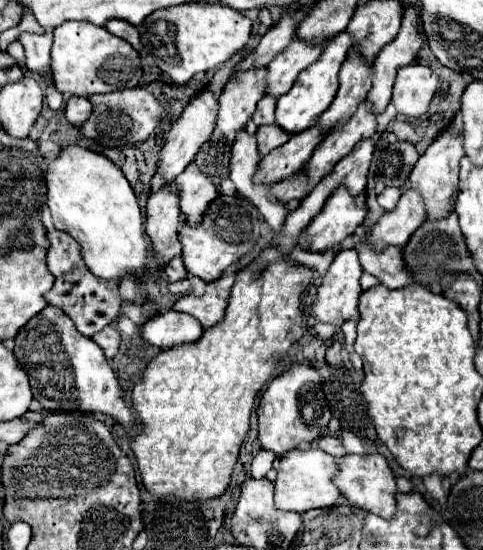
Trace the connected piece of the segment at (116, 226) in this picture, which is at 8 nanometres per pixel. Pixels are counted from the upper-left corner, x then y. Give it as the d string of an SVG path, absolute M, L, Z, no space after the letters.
M72 143L50 161L46 187L54 227L70 233L80 243L84 261L96 277L108 283L120 283L124 275L140 277L148 249L144 217L136 195L118 165L98 151Z

